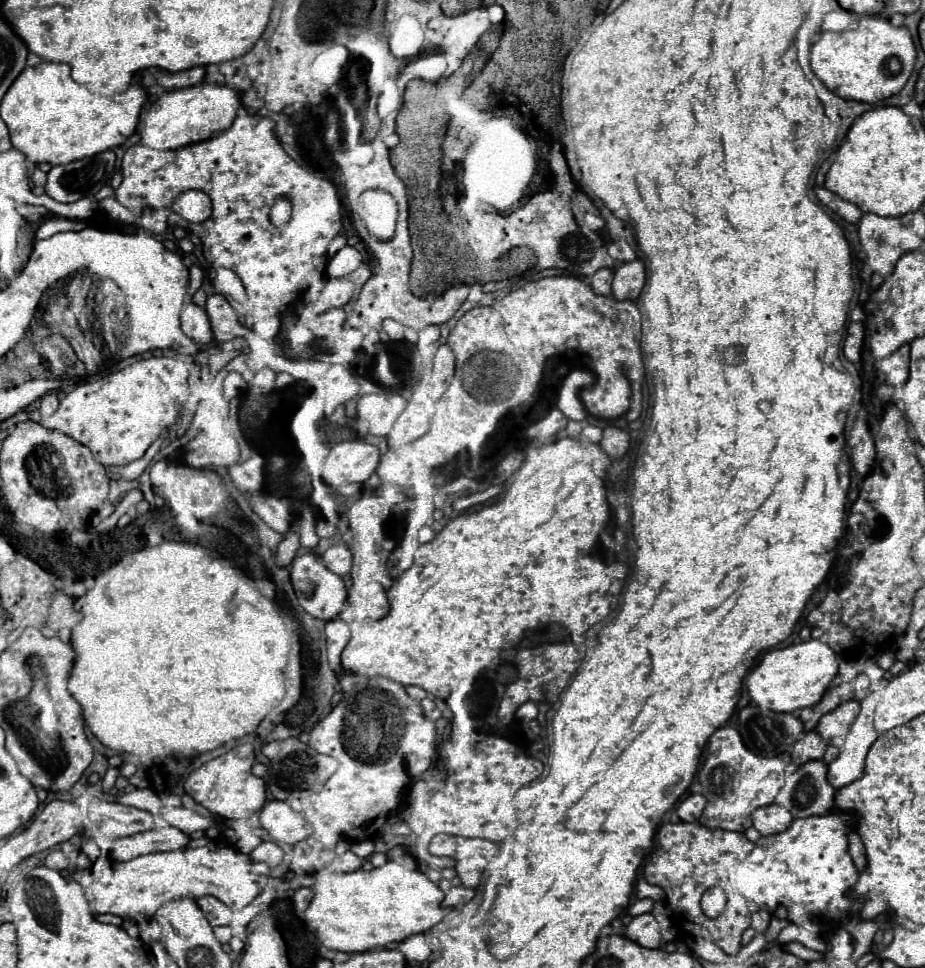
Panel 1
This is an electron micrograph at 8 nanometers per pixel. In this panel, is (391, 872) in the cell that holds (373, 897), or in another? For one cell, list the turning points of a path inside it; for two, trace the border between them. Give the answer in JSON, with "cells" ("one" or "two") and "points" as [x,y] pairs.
{"cells":"one","points":[[377,883]]}

